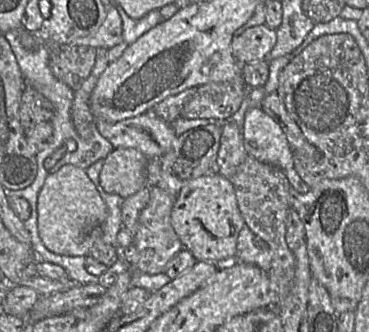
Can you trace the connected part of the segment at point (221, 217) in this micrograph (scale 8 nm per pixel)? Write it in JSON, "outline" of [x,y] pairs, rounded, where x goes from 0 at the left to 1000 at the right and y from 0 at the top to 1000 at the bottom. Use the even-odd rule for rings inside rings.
{"outline":[[[591,524],[509,545],[477,590],[463,675],[496,747],[534,786],[580,795],[626,786],[640,765],[645,708],[664,681],[629,548]]]}

